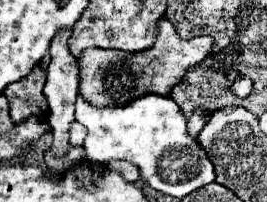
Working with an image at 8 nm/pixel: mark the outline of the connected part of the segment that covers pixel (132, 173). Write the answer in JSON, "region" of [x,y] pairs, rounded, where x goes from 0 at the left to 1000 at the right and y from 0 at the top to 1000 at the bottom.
{"region":[[[427,792],[427,802],[404,802],[390,822],[412,822],[412,842],[442,842],[479,901],[517,901],[524,891],[524,861],[517,861],[517,832],[487,802],[449,802],[449,792]]]}

